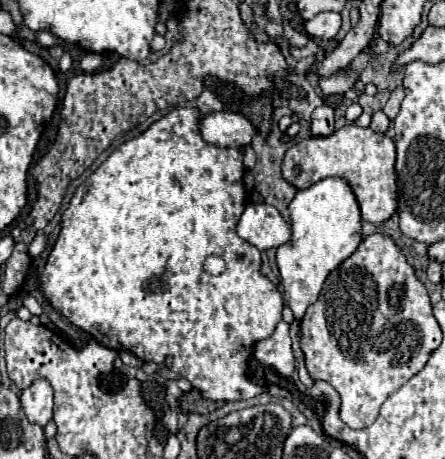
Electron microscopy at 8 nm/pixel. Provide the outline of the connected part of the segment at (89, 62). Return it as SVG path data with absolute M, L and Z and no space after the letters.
M86 53L86 55L82 57L82 61L80 61L80 67L82 67L86 73L98 71L100 65L102 65L102 57L96 55L96 53Z

